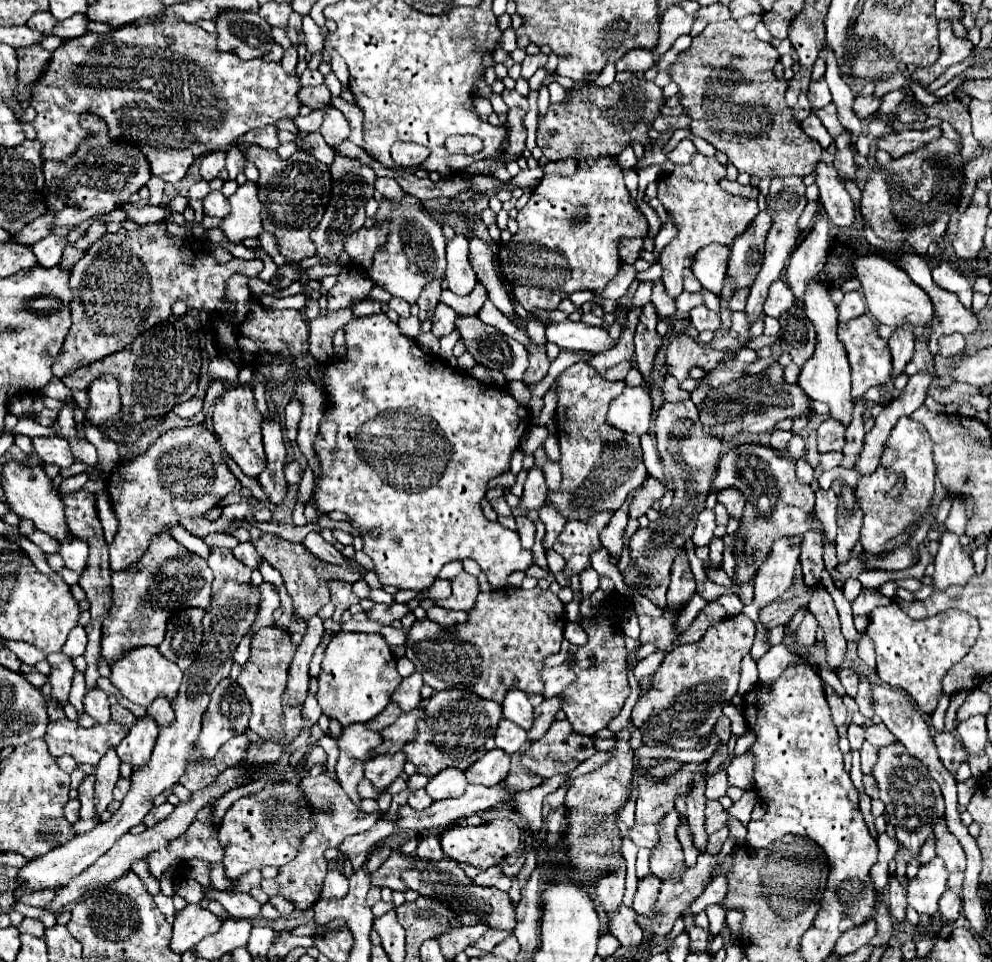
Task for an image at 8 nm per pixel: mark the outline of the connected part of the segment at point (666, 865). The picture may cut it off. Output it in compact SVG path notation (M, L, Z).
M675 810L665 812L665 816L659 822L659 846L651 850L651 872L663 880L669 880L673 876L679 876L685 870L683 862L683 850L675 836L675 830L679 826L679 816Z

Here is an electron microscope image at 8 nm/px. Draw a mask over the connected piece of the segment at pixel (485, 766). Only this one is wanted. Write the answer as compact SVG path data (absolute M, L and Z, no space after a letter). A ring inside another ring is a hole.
M493 750L493 752L487 752L475 764L471 764L465 770L465 776L467 776L469 784L495 786L495 784L499 784L507 776L509 766L511 766L511 758L505 756L505 752Z

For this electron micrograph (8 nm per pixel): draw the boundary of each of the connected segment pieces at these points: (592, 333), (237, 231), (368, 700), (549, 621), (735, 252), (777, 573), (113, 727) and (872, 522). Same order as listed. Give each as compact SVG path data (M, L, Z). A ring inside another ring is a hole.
M569 319L559 322L559 324L549 324L547 340L555 342L560 348L587 350L587 352L595 352L595 354L605 352L617 344L605 328L587 326L583 322L572 322Z
M247 182L237 188L229 198L231 212L219 224L219 230L231 244L241 244L245 238L261 234L261 202L257 198L257 186Z
M339 632L333 636L325 650L321 674L319 674L317 700L323 714L337 718L341 726L355 722L367 722L385 710L391 694L401 684L401 676L395 670L395 656L381 634L363 632Z
M535 586L533 590L501 588L497 592L491 590L479 594L477 602L469 612L469 620L459 626L441 628L439 624L427 618L417 620L407 634L405 656L415 664L415 670L423 674L423 682L433 690L457 688L457 690L473 692L481 698L501 702L501 696L505 696L509 688L541 694L543 688L539 678L543 668L541 660L559 652L563 642L563 628L565 628L565 604L551 590L541 590L539 586Z
M767 210L759 212L753 224L731 246L727 276L733 276L737 280L737 290L751 288L751 284L757 278L757 272L761 270L765 232L769 232L769 224L771 224L769 212Z
M793 536L773 542L767 560L759 566L755 576L753 604L743 608L743 614L747 614L751 620L757 620L757 612L763 606L771 604L775 598L779 598L793 584L793 572L799 562L801 540L803 536Z
M61 718L47 726L45 742L53 758L69 754L79 764L97 764L107 748L115 748L127 736L127 728L117 722L81 728L75 722Z
M903 416L897 422L897 428L893 428L891 432L889 448L885 450L885 456L881 456L877 470L869 476L863 476L855 488L855 498L859 500L861 510L865 512L863 526L861 526L861 542L863 542L865 552L883 554L887 550L889 540L893 540L899 534L911 532L911 526L927 512L931 496L933 496L933 488L935 488L935 466L933 466L933 442L929 438L929 432L919 422L913 422L911 418ZM899 478L903 478L903 490L897 496L891 496L891 490L895 488Z

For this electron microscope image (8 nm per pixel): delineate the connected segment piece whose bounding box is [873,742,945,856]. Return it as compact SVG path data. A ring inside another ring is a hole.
M901 742L879 748L879 760L873 766L873 776L879 786L879 798L883 800L889 820L895 826L897 840L907 850L911 850L913 856L917 856L917 848L921 848L925 838L929 834L933 834L933 824L945 812L939 784L929 776L927 768L905 750L905 746Z

